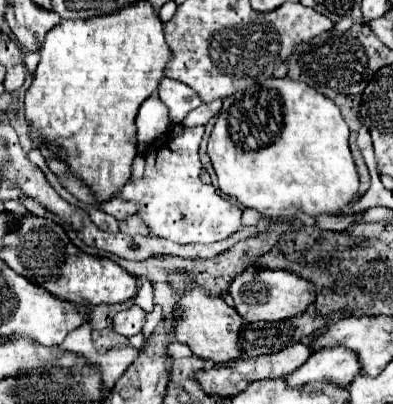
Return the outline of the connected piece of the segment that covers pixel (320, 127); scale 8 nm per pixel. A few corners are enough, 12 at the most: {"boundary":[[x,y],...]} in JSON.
{"boundary":[[305,82],[223,100],[219,190],[259,214],[345,210],[349,128]]}

